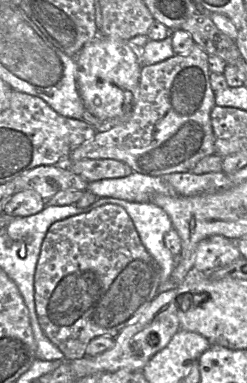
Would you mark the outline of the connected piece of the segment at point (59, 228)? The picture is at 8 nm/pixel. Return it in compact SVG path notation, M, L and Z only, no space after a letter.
M115 204L99 206L88 213L82 213L53 223L43 240L34 278L35 310L40 328L44 335L56 345L65 356L66 361L86 356L89 342L99 336L115 338L123 328L134 323L158 295L161 283L161 268L142 244L136 228L126 210Z

